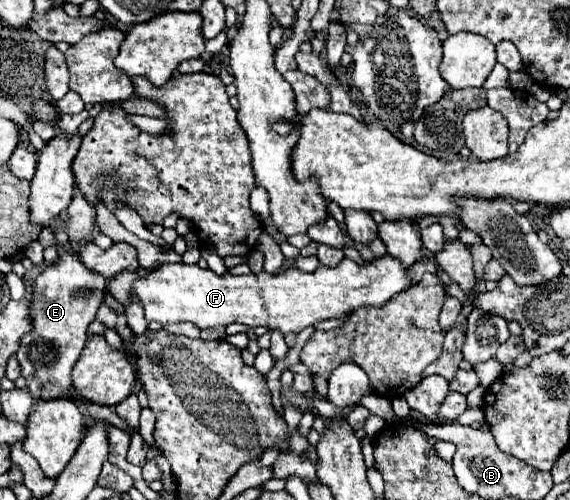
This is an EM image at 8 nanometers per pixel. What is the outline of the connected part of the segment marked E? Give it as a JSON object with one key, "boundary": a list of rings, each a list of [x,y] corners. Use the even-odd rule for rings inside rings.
{"boundary":[[[67,241],[65,245],[57,245],[59,261],[47,265],[45,271],[33,281],[33,331],[27,333],[17,351],[17,359],[21,365],[21,375],[27,381],[27,389],[33,401],[55,401],[61,399],[73,385],[71,369],[79,359],[85,341],[87,327],[95,319],[99,305],[103,303],[105,277],[89,271],[79,259],[77,251],[83,243],[75,245]],[[73,289],[89,289],[89,297],[71,297]]]}

